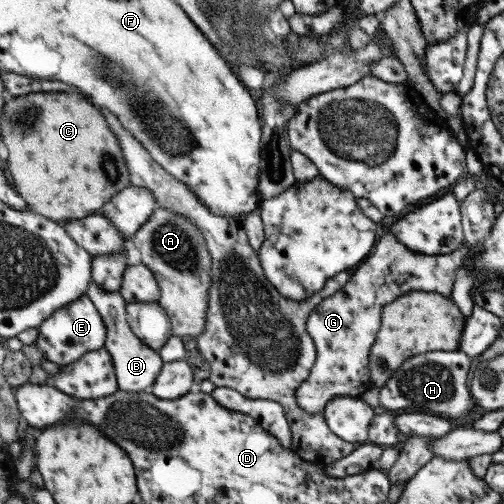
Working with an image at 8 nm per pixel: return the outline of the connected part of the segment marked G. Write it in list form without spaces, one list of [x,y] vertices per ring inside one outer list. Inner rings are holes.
[[[388,233],[374,246],[373,251],[365,257],[365,260],[353,268],[348,284],[338,292],[325,298],[310,312],[306,326],[309,336],[313,340],[317,351],[317,357],[312,366],[308,378],[296,390],[296,400],[307,413],[322,413],[328,401],[335,396],[359,397],[372,387],[371,374],[369,371],[369,354],[374,345],[377,334],[381,327],[382,309],[399,296],[410,291],[439,292],[450,298],[452,287],[456,282],[456,272],[468,264],[472,251],[464,244],[458,250],[450,254],[428,256],[420,252],[412,251],[404,247],[392,233]]]

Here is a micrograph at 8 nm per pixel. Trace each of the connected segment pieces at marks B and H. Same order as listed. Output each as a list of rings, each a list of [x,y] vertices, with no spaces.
[[[92,281],[88,285],[85,293],[94,303],[96,310],[98,310],[106,325],[107,331],[104,347],[112,357],[118,388],[124,392],[148,391],[154,384],[156,377],[160,374],[165,362],[161,359],[158,351],[143,344],[140,338],[137,338],[136,335],[132,333],[132,329],[127,323],[125,309],[127,302],[125,298],[119,291],[101,289],[100,286]]]
[[[436,350],[410,357],[379,389],[380,406],[388,410],[413,408],[414,412],[448,419],[462,418],[476,408],[470,389],[466,387],[470,368],[470,356],[461,351]]]

